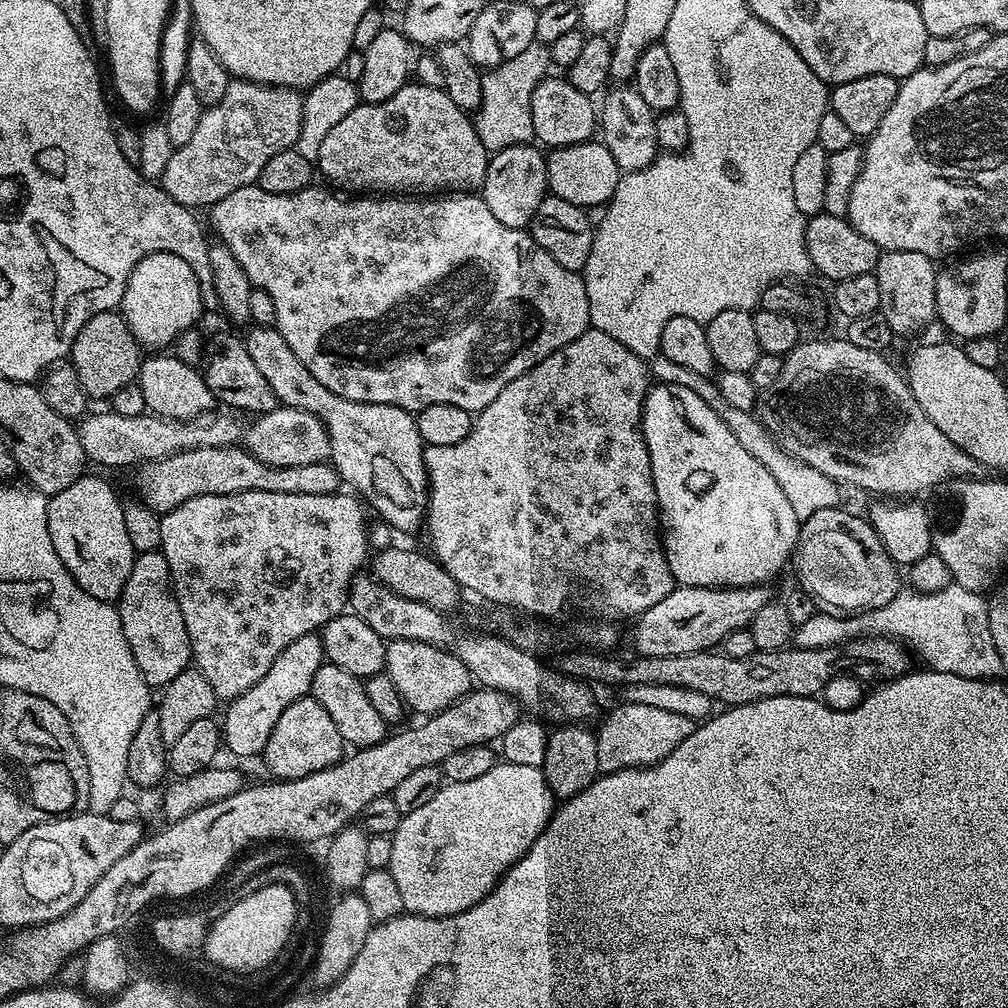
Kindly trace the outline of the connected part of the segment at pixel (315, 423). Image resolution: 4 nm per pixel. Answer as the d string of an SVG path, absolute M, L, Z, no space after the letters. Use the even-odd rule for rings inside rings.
M277 406L269 412L261 412L255 417L252 426L247 427L242 444L248 452L270 466L310 466L310 462L325 462L331 457L330 438L326 434L326 426L314 414L297 408Z

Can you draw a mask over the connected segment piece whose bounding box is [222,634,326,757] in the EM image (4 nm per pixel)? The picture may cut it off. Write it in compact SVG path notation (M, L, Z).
M319 635L303 636L290 642L290 646L286 646L286 650L282 650L278 658L274 658L274 666L266 670L266 675L250 690L246 690L246 694L225 707L228 709L224 712L224 720L222 719L223 747L227 751L229 748L236 756L259 757L270 738L270 730L274 730L274 722L282 718L282 710L286 710L290 702L298 702L311 693L314 674L318 674L325 662L324 644Z

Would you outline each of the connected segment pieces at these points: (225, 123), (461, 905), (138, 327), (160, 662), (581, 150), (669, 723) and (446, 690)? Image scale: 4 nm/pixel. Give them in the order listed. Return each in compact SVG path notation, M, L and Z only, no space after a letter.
M229 79L226 98L220 104L205 107L198 126L186 146L173 151L166 170L160 175L159 183L166 195L182 206L193 210L207 209L218 203L226 194L234 194L247 184L255 184L262 174L262 166L282 150L298 142L302 130L304 96L294 88L274 88L271 84L256 84L253 80Z
M497 762L490 770L486 770L486 774L481 774L480 777L474 778L470 782L445 783L438 790L438 794L434 794L434 798L430 798L430 802L426 802L426 806L413 812L403 813L400 824L396 827L395 832L391 833L394 851L390 854L387 869L392 873L394 882L402 894L404 912L414 916L453 916L454 914L462 914L473 908L478 902L482 902L482 898L491 894L496 889L496 885L500 883L500 879L532 849L536 839L544 833L546 826L552 821L553 811L554 797L544 777L543 768L514 766L513 764Z
M155 252L142 258L142 262L138 262L138 266L134 266L134 270L130 274L124 296L120 299L119 311L122 313L124 321L130 326L136 343L145 349L164 350L175 344L186 329L197 327L196 319L199 318L200 312L205 311L198 278L194 278L194 270L190 270L190 262L182 262L182 258L178 258L178 254L169 252Z
M160 551L139 553L130 570L130 578L126 578L126 586L118 601L122 618L122 634L126 634L126 642L130 642L130 650L134 654L134 662L138 662L138 670L142 670L142 678L149 689L160 690L169 684L178 674L182 674L193 663L190 638L186 634L186 622L182 622L182 610L172 590L170 570L166 566L166 558Z
M596 138L574 146L551 149L546 159L549 193L585 210L607 205L622 175L618 162L614 162L614 154L610 154L608 147Z
M623 702L604 721L596 732L598 746L598 766L607 774L627 768L648 768L662 758L666 758L686 738L690 738L694 721L686 714L674 714L671 710L661 710L658 706L642 706Z
M413 640L387 641L385 669L405 705L416 712L435 714L473 691L474 681L465 664L451 650Z

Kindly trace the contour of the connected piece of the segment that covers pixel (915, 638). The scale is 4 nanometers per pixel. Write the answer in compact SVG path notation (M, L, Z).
M951 583L934 593L901 590L884 608L845 618L840 614L818 614L794 632L798 648L835 648L847 645L857 637L884 638L900 641L925 660L933 672L958 674L971 680L991 680L1005 675L1002 658L990 634L988 601L979 592L971 592Z

